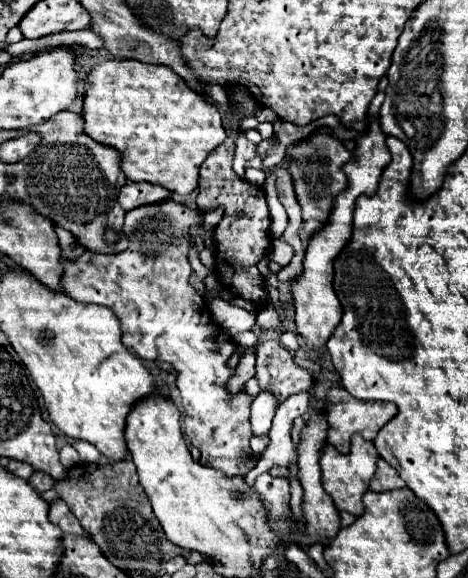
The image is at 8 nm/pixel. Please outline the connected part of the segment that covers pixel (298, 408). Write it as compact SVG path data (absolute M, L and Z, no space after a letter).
M299 392L295 396L289 396L289 400L285 400L285 404L277 408L273 426L269 430L269 444L261 454L257 466L245 476L247 486L253 486L255 478L261 472L267 472L271 466L291 466L291 462L297 462L297 448L291 442L291 428L293 420L307 412L309 400L311 400L309 392Z

